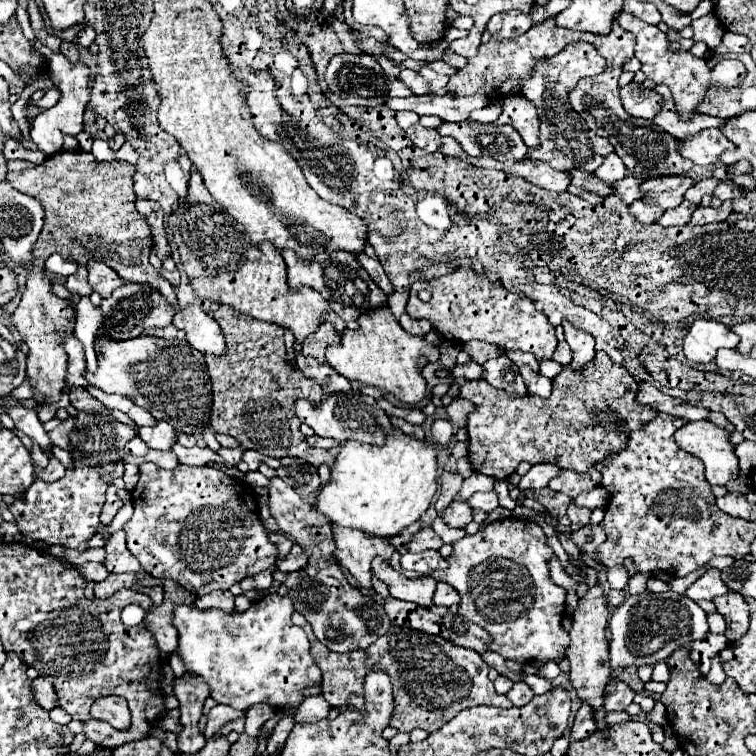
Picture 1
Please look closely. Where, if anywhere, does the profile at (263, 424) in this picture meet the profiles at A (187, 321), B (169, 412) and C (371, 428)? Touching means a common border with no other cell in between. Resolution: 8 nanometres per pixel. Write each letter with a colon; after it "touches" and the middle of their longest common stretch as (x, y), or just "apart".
A: touches (223, 337)
B: touches (211, 388)
C: touches (295, 411)

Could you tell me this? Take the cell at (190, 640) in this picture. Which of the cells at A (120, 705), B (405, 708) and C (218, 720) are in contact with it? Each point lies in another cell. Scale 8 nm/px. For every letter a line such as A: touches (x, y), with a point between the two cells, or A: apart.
A: apart
B: touches (310, 646)
C: touches (232, 707)

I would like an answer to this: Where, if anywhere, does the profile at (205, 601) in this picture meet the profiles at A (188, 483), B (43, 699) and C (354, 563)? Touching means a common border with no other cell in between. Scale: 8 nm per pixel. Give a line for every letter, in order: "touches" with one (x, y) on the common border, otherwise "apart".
A: touches (212, 590)
B: apart
C: apart

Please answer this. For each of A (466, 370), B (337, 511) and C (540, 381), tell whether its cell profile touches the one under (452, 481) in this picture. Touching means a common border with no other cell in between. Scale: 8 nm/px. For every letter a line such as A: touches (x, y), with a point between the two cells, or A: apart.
A: apart
B: touches (439, 481)
C: apart

